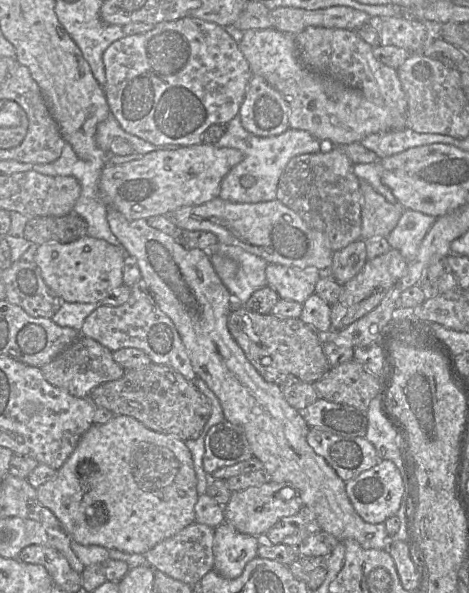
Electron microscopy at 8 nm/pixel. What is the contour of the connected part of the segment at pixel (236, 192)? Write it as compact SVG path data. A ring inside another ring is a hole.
M239 114L226 125L226 132L214 145L235 148L244 154L244 159L221 182L219 197L227 201L258 203L276 199L279 179L288 162L294 156L325 150L325 144L308 131L289 128L278 136L259 137L244 129Z

